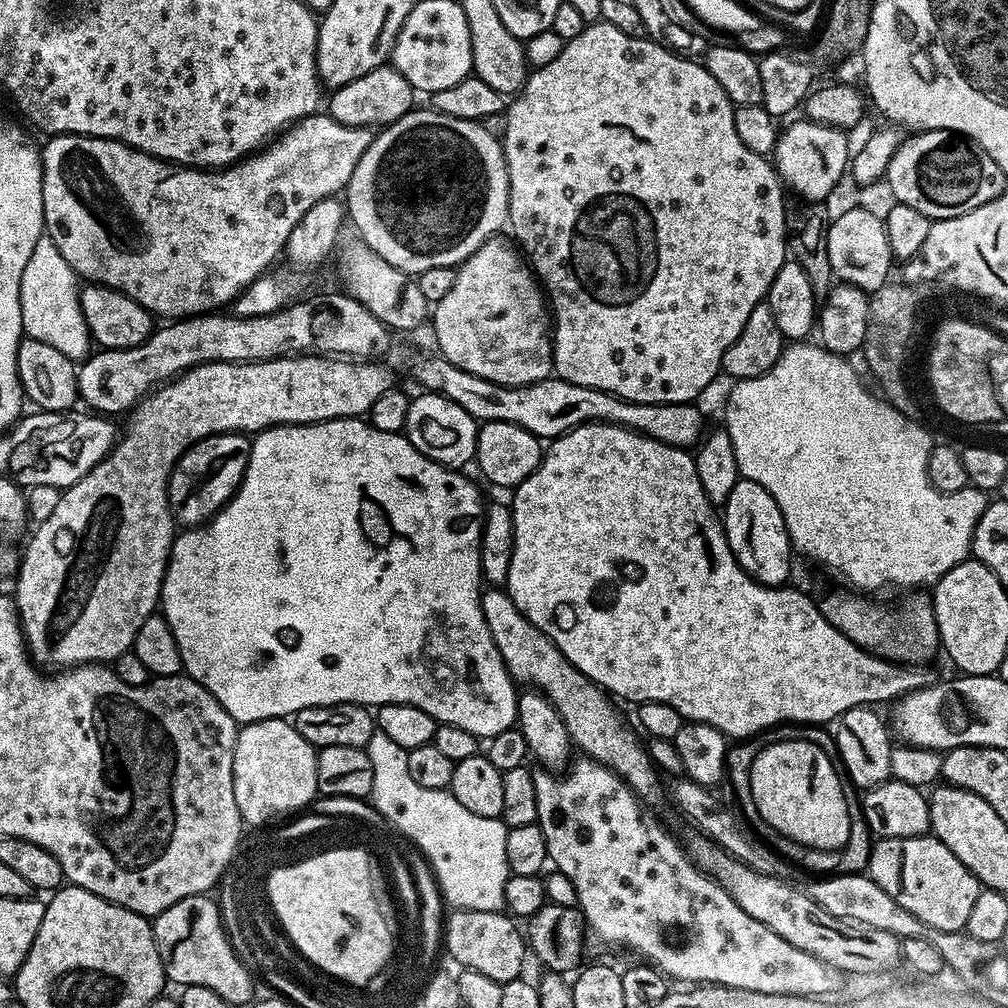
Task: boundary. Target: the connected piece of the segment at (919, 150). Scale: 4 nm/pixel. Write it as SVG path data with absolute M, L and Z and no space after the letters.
M920 130L909 136L897 146L886 173L895 203L914 206L931 221L945 220L978 210L1006 191L1006 174L975 140L943 130Z

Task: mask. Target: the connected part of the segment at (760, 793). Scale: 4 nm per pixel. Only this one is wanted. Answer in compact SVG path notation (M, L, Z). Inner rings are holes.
M793 738L777 739L776 744L765 743L752 763L750 774L750 790L754 802L758 806L758 814L767 822L769 829L788 836L794 842L804 844L808 848L820 848L824 852L835 852L843 849L843 844L854 836L854 819L848 809L848 800L844 797L844 784L841 773L834 763L833 757L823 752L816 744L808 740Z

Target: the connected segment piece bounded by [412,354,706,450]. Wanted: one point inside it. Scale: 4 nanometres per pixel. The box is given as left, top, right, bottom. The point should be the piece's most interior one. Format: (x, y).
(551, 407)

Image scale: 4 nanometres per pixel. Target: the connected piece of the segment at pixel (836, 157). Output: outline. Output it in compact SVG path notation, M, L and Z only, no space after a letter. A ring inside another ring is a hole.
M807 118L799 119L793 119L793 124L777 135L774 167L781 181L800 195L797 197L808 202L820 202L823 196L835 190L836 183L849 171L849 133L842 128L829 128L827 124L815 124Z

